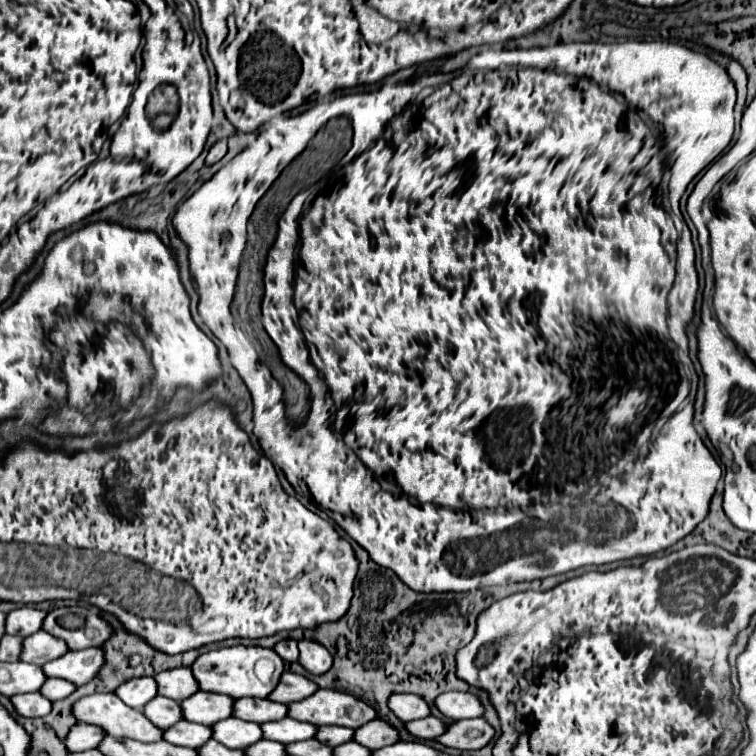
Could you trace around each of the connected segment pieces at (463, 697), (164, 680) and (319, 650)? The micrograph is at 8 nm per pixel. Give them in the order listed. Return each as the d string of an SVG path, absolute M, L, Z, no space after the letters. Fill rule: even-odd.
M446 692L436 698L440 712L452 720L478 718L484 714L484 704L472 692Z
M174 668L164 670L154 676L158 682L158 694L172 698L172 700L186 700L190 694L198 692L198 682L194 682L194 674L190 674L190 668Z
M302 638L298 642L300 648L300 658L298 662L310 672L310 674L324 674L330 670L332 666L332 654L326 650L326 646L322 646L320 642Z

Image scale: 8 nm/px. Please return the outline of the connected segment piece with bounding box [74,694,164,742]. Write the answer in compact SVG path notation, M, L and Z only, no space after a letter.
M92 694L80 698L74 704L74 716L78 722L102 726L106 734L116 738L158 742L164 734L164 730L150 724L142 712L126 706L116 694Z

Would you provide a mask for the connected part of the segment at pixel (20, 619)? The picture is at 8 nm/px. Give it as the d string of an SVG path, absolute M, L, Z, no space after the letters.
M28 606L16 608L6 618L6 632L26 638L42 628L44 618L46 618L44 610L36 610L36 608L28 608Z

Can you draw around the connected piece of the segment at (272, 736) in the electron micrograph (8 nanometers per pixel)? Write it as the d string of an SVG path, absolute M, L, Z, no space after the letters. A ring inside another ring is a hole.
M282 718L276 722L262 724L262 732L264 732L264 738L268 738L268 740L290 744L290 742L314 738L314 734L318 732L318 726L314 726L310 722L298 722L294 718Z

